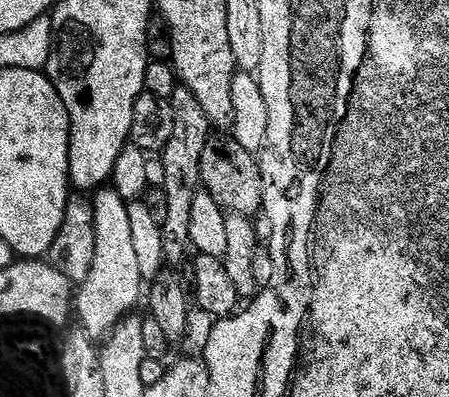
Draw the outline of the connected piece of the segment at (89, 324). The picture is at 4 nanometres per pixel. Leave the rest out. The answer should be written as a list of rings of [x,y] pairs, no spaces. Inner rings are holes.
[[[102,188],[93,195],[94,223],[96,224],[96,256],[92,259],[92,272],[88,272],[88,280],[80,283],[76,290],[76,318],[82,321],[81,329],[91,340],[106,340],[118,329],[123,318],[144,294],[144,283],[140,276],[136,251],[132,241],[132,223],[128,221],[130,211],[128,202],[113,188]]]

